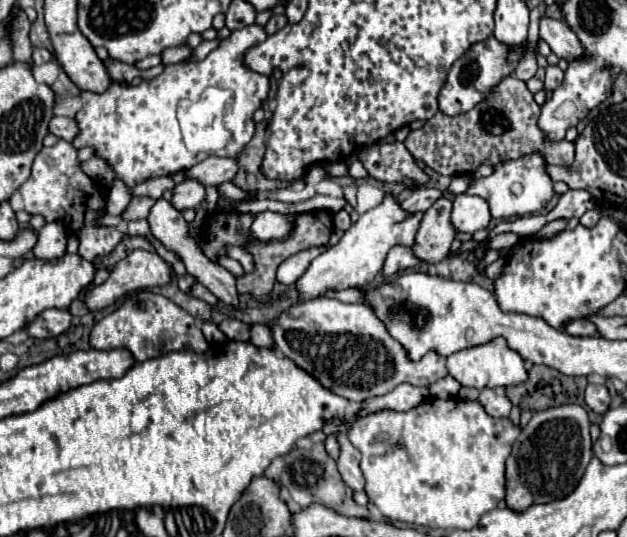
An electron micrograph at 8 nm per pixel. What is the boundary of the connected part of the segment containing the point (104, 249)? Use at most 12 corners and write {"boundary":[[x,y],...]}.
{"boundary":[[68,141],[44,147],[20,187],[24,207],[60,221],[94,261],[122,239],[98,227],[104,189]]}

